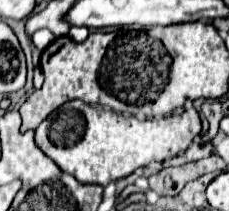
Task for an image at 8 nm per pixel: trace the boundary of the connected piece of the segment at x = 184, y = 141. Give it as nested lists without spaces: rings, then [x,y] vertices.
[[[70,101],[40,123],[36,129],[36,143],[64,173],[74,175],[80,183],[108,185],[152,161],[176,157],[192,145],[192,139],[200,131],[202,123],[196,109],[182,109],[162,119],[138,121],[114,111],[94,109],[84,101]]]

